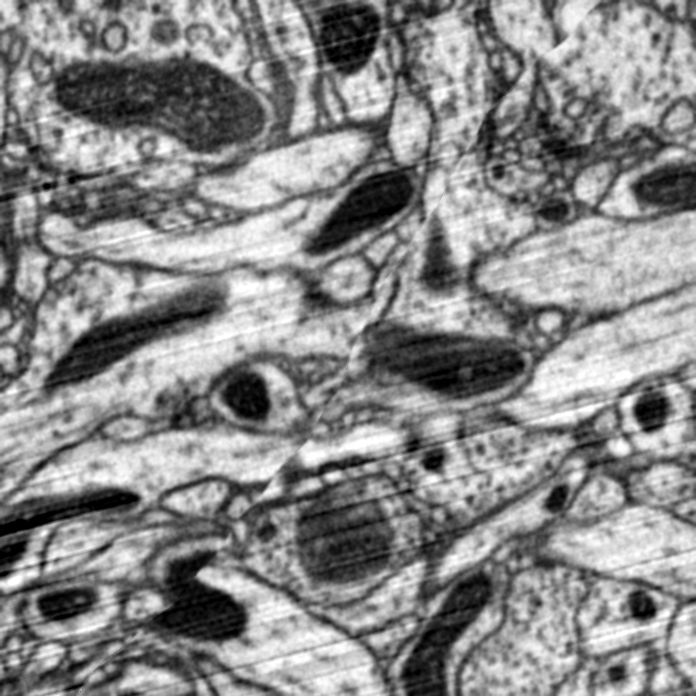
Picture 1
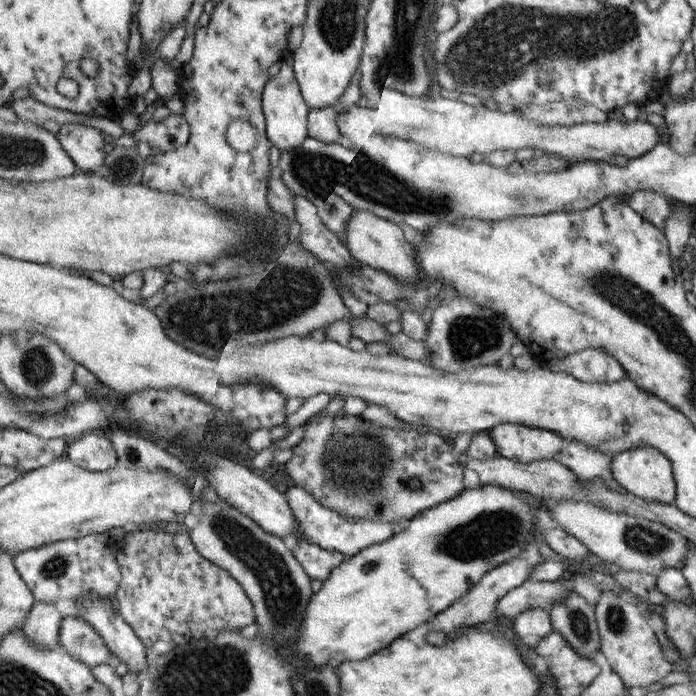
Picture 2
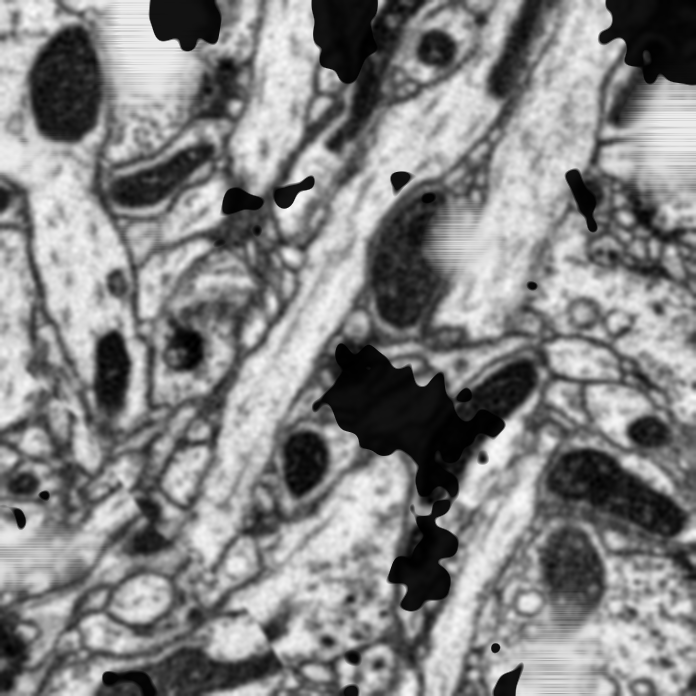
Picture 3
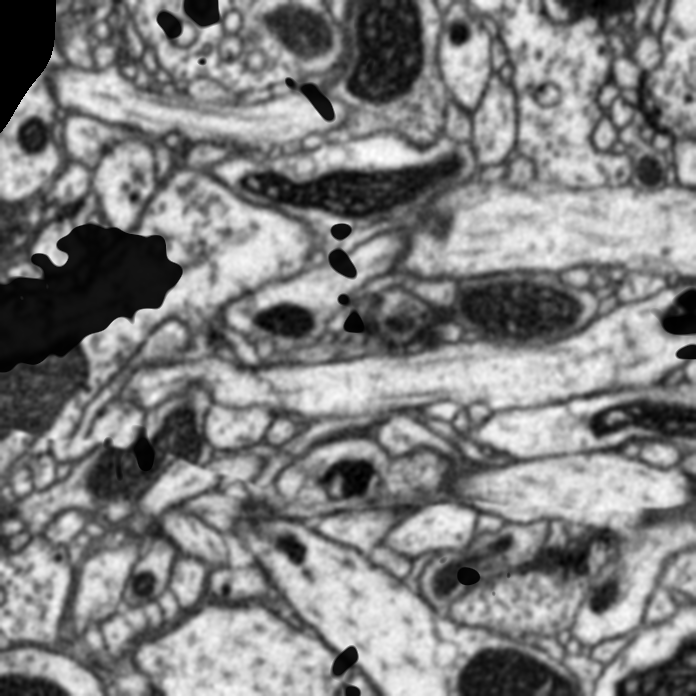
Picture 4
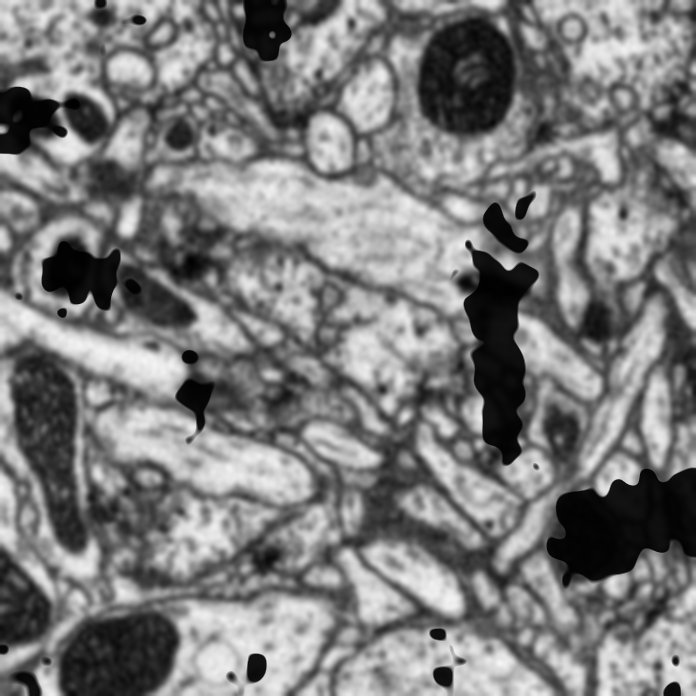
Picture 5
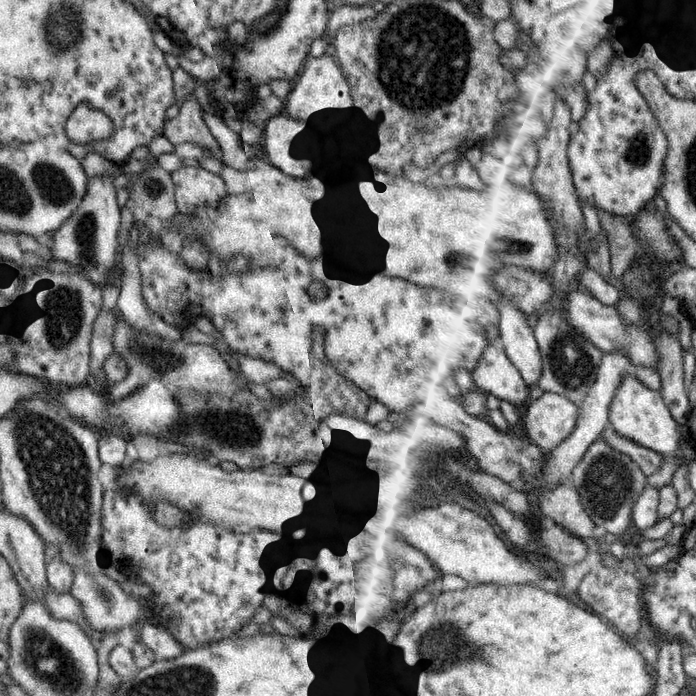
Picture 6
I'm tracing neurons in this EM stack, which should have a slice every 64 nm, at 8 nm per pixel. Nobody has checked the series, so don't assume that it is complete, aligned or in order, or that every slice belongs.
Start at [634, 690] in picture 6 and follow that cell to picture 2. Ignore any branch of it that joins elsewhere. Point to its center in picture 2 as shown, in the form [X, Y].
[465, 692]

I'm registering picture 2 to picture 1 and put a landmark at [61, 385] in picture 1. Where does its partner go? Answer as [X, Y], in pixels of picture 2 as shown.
[650, 323]

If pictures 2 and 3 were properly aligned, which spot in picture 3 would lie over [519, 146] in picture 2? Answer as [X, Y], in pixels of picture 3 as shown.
[470, 557]

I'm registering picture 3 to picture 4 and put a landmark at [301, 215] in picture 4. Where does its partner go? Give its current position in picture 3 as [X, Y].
[408, 499]

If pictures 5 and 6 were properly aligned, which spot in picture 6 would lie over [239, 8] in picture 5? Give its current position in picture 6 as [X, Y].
[191, 50]

